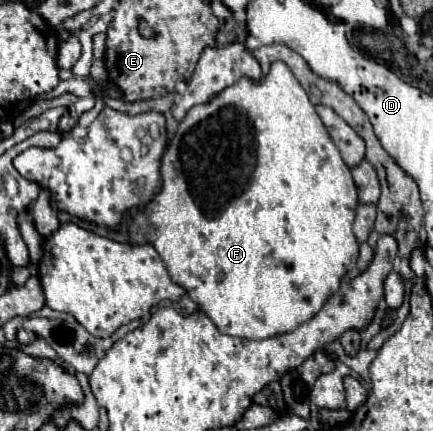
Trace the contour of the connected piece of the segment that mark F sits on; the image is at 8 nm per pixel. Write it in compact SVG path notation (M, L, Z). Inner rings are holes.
M275 61L269 73L263 75L259 81L241 77L237 83L213 95L207 103L195 105L179 123L179 129L173 135L173 143L169 141L169 147L163 155L161 177L163 177L161 191L145 207L145 211L133 215L133 221L129 225L129 243L131 245L145 245L145 241L151 243L161 255L165 267L169 269L173 283L185 289L185 293L209 315L209 319L217 325L221 333L243 339L267 339L281 333L289 333L297 329L301 323L309 321L313 315L317 315L325 305L325 301L339 291L341 277L347 271L351 271L351 265L353 267L357 265L359 243L353 235L353 221L359 199L357 199L357 187L351 177L351 169L345 165L335 143L329 139L329 133L325 131L325 125L321 123L305 89L283 61Z

